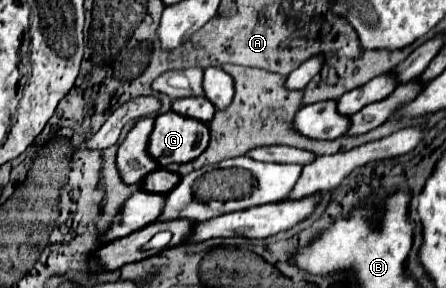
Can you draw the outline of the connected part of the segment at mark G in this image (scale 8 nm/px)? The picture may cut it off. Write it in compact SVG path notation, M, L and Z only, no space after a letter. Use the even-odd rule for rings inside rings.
M169 111L155 119L147 151L161 167L167 167L169 163L193 161L207 149L207 143L209 129L205 123Z

